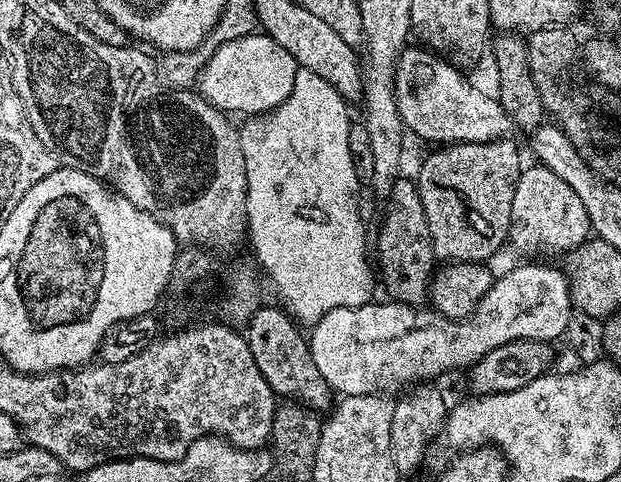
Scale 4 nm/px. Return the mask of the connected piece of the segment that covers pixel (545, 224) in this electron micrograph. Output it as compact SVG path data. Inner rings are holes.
M524 167L520 171L517 190L513 190L510 243L515 243L515 248L519 252L560 252L560 254L566 254L588 239L589 233L592 231L591 219L585 210L583 199L577 194L577 190L573 190L573 186L569 186L569 182L559 178L549 168L534 167Z

